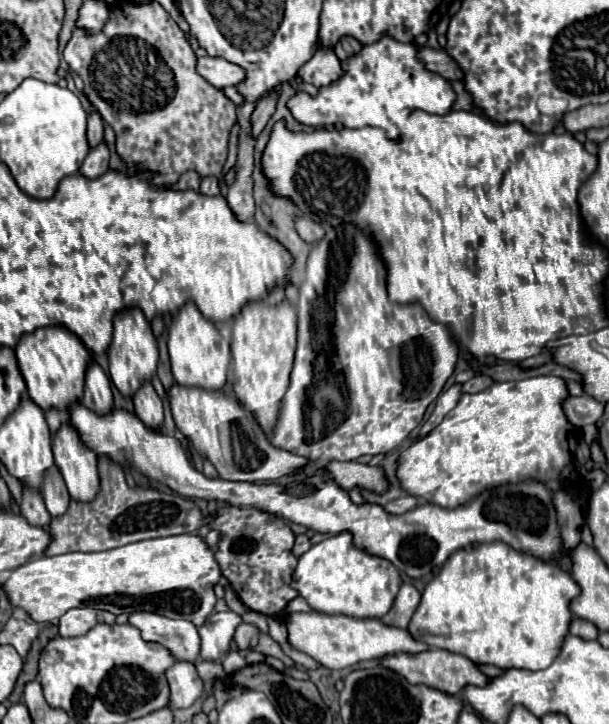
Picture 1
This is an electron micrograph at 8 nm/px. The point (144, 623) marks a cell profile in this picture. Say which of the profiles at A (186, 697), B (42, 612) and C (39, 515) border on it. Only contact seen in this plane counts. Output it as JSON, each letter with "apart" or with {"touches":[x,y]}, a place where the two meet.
{"A":{"touches":[186,660]},"B":{"touches":[165,616]},"C":"apart"}

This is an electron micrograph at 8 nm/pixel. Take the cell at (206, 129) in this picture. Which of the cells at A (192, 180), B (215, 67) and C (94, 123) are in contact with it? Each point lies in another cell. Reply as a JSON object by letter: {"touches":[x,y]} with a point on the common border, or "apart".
{"A":{"touches":[184,173]},"B":{"touches":[204,77]},"C":{"touches":[99,114]}}

